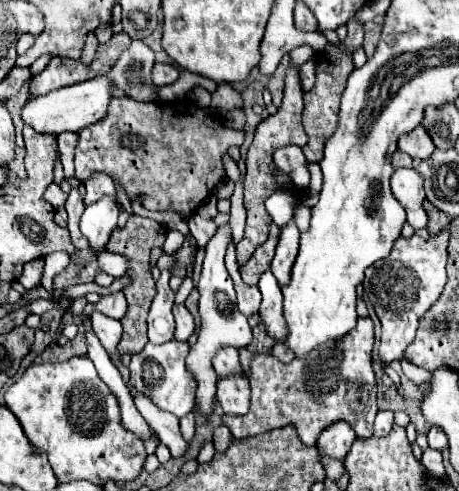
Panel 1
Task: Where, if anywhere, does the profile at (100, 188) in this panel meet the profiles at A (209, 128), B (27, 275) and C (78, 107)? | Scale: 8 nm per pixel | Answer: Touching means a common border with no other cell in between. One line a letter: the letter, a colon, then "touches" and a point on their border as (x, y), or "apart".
A: touches (104, 175)
B: apart
C: apart

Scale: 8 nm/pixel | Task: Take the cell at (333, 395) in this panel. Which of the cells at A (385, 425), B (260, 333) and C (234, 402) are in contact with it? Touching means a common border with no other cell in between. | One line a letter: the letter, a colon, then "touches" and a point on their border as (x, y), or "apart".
A: touches (373, 422)
B: touches (251, 357)
C: touches (249, 399)

